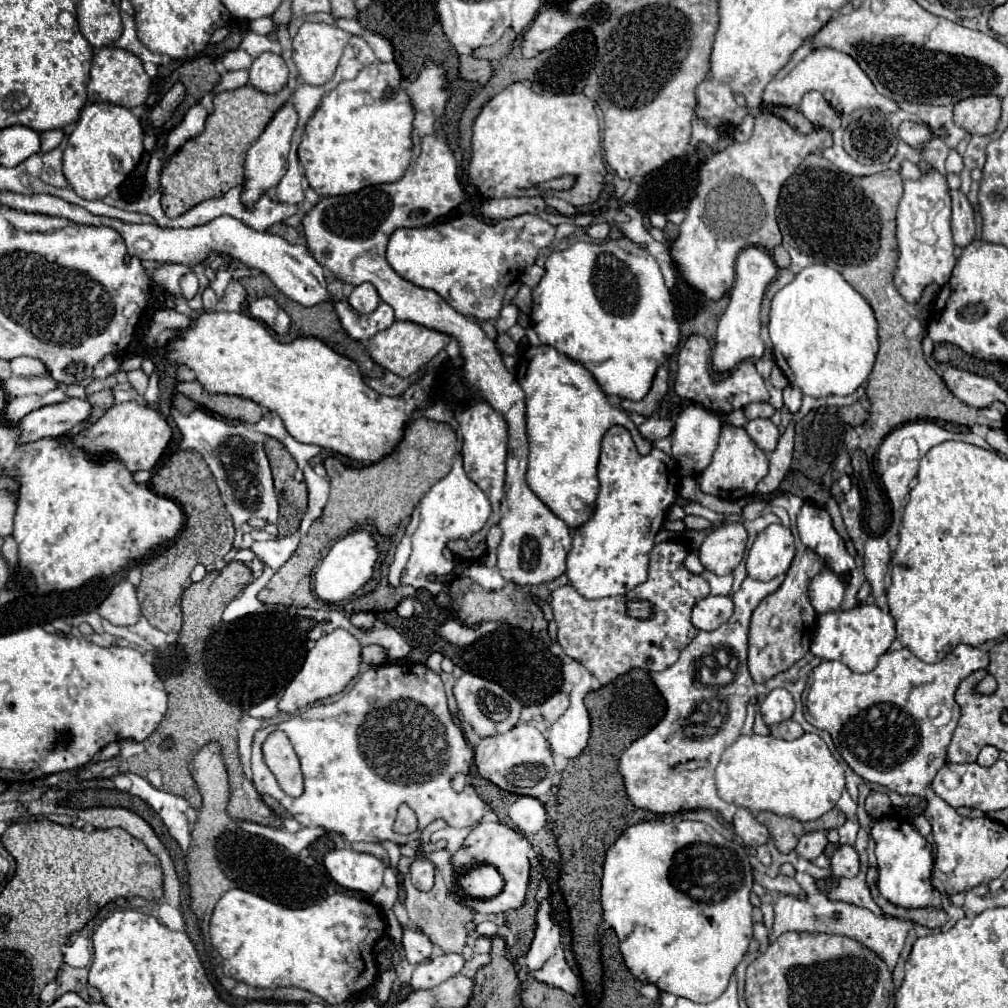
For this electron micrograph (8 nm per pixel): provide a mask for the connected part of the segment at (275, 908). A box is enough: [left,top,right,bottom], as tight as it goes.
[210,888,384,1004]

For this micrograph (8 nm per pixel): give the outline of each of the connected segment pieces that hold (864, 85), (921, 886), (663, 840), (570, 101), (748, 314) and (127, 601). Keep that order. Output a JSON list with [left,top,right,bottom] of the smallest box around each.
[[762,48,898,114],[872,818,932,908],[602,822,752,1002],[468,82,606,206],[712,246,778,372],[98,580,140,626]]

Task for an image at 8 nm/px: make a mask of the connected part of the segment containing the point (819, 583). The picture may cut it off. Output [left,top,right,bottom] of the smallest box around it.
[808,568,844,614]

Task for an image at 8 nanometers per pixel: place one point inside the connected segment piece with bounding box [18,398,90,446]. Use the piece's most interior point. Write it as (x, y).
(52, 421)

